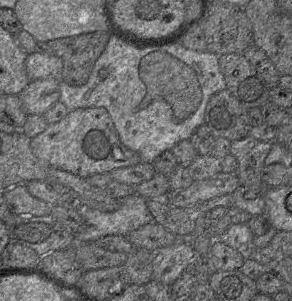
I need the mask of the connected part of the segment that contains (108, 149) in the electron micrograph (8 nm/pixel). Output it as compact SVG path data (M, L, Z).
M105 108L70 110L58 122L48 124L40 134L30 139L34 155L51 168L57 168L81 178L110 173L112 170L140 163L139 155L119 139L113 120Z

